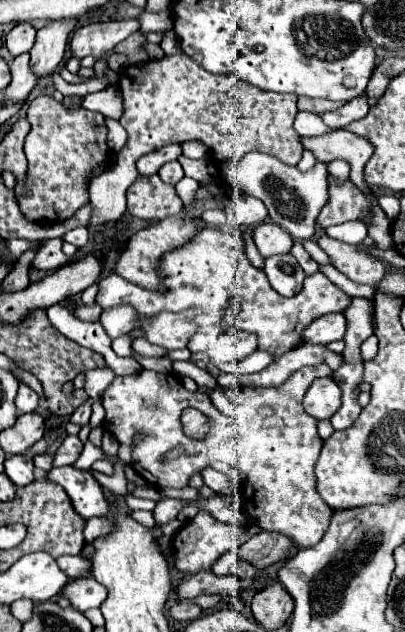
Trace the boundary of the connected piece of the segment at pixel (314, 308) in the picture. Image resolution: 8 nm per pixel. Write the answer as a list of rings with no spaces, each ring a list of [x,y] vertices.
[[[206,228],[190,244],[166,254],[160,264],[160,274],[160,292],[142,290],[122,276],[110,274],[98,282],[100,290],[96,302],[102,308],[134,304],[138,314],[144,318],[154,316],[162,310],[180,312],[190,306],[196,306],[202,312],[210,312],[214,308],[228,306],[228,300],[236,298],[236,302],[232,302],[224,310],[224,328],[228,330],[236,326],[258,334],[258,348],[272,352],[276,358],[302,344],[302,330],[306,328],[306,324],[330,312],[344,312],[350,306],[350,298],[342,290],[338,290],[322,272],[306,276],[304,288],[296,296],[278,296],[278,292],[270,288],[266,274],[258,272],[258,268],[248,262],[242,236],[236,232],[222,232],[218,228]]]

